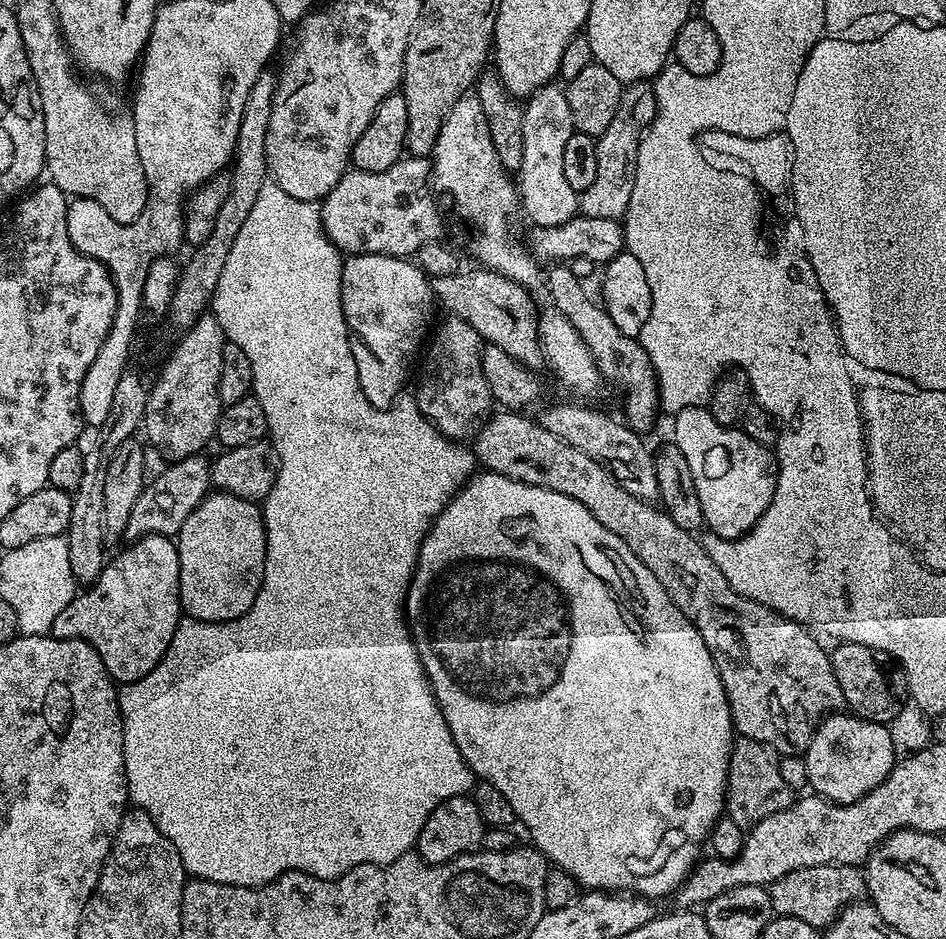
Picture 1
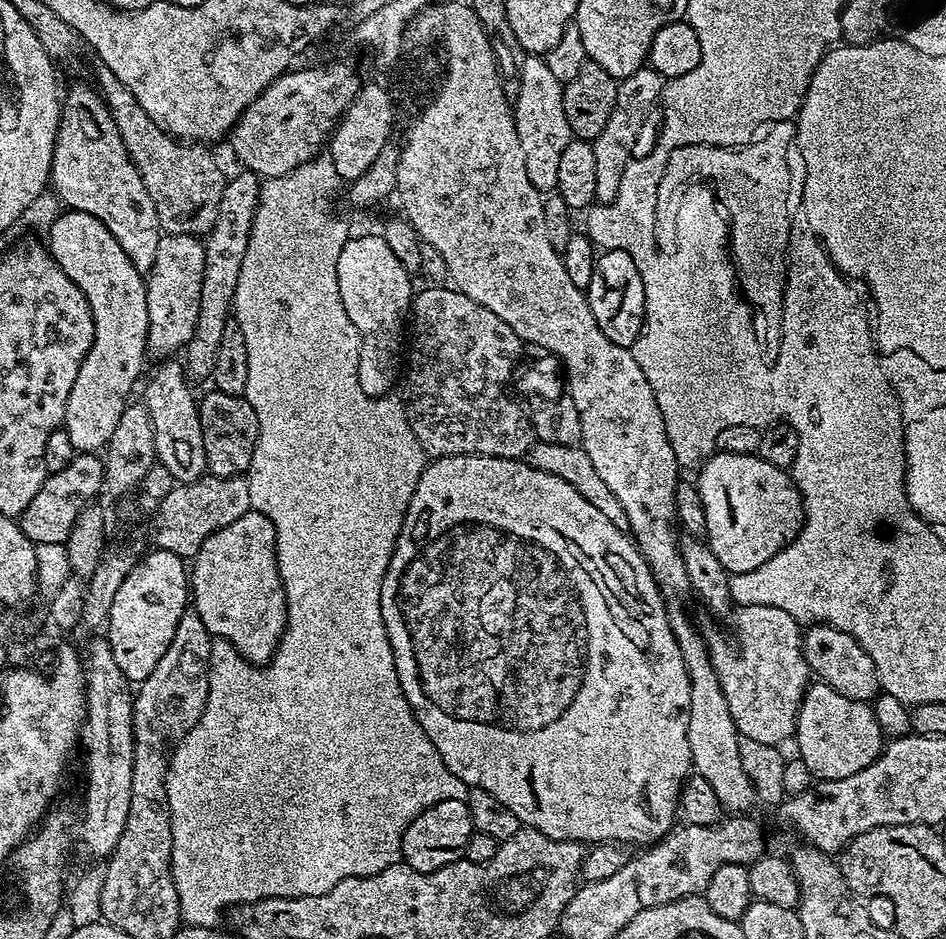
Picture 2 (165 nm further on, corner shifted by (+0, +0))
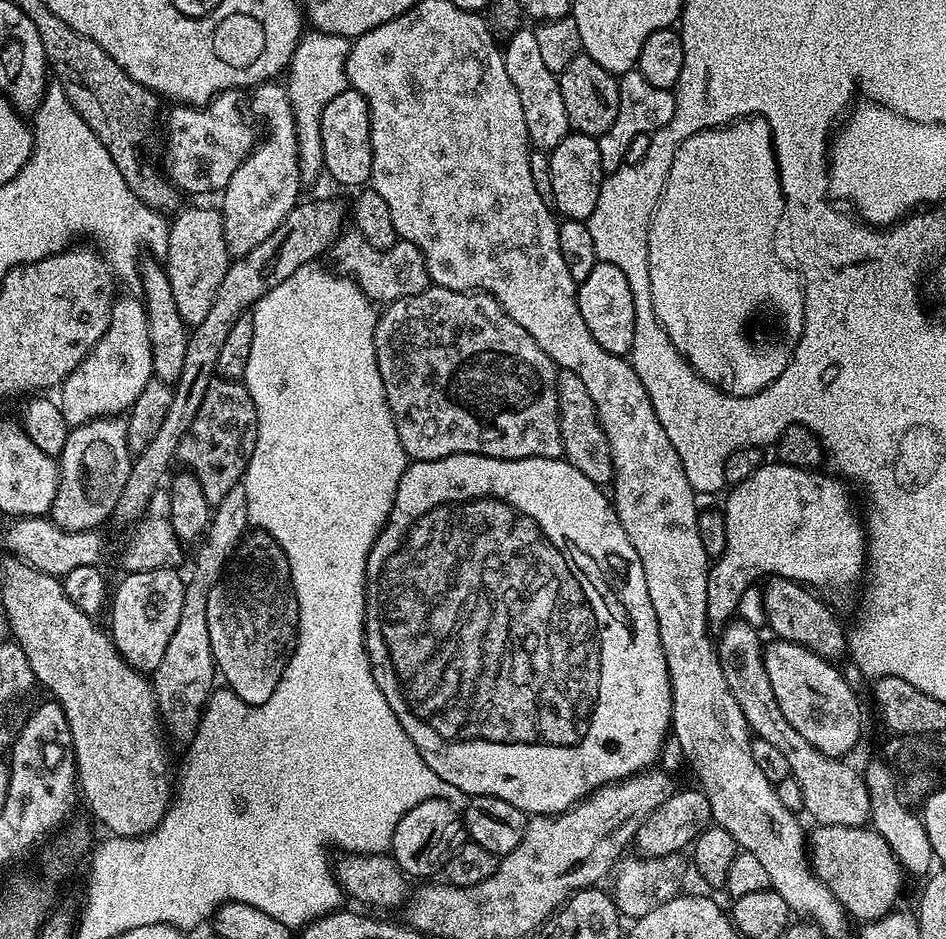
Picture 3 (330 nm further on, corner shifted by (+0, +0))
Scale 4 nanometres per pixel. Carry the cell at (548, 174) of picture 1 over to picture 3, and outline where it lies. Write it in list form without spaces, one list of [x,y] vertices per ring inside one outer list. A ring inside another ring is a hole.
[[[521,27],[511,33],[507,40],[508,45],[505,43],[502,48],[506,74],[510,74],[510,82],[514,82],[514,90],[518,90],[518,94],[522,98],[522,114],[526,114],[526,130],[528,131],[531,147],[536,150],[550,150],[554,146],[558,146],[558,142],[562,142],[562,138],[566,138],[570,131],[568,115],[566,114],[566,102],[562,102],[562,90],[560,89],[557,73],[546,70],[538,50],[538,38],[531,27]]]

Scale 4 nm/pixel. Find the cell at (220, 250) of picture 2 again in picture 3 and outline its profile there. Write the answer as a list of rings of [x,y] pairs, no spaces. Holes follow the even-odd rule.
[[[280,82],[257,84],[249,96],[252,97],[249,100],[247,97],[247,111],[264,123],[264,132],[268,137],[265,140],[263,137],[244,159],[242,166],[234,170],[234,178],[230,178],[230,182],[222,189],[221,196],[224,197],[218,201],[228,255],[232,258],[250,254],[254,246],[266,242],[266,238],[270,238],[270,234],[282,226],[286,214],[290,214],[290,210],[301,199],[298,134],[287,87]]]

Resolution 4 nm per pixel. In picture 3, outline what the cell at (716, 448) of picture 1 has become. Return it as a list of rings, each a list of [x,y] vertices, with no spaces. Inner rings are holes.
[[[766,462],[754,470],[750,478],[729,491],[732,493],[728,501],[722,504],[726,522],[726,550],[715,557],[706,586],[708,623],[713,629],[724,628],[737,615],[742,594],[746,594],[748,588],[765,578],[780,576],[782,579],[795,580],[801,586],[811,586],[816,590],[833,588],[836,592],[851,584],[861,583],[866,572],[866,532],[861,517],[859,520],[852,509],[849,485],[843,479],[825,472]]]

